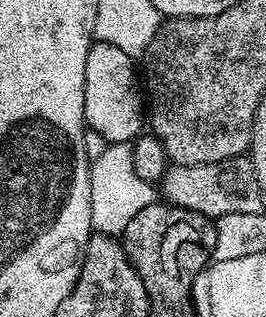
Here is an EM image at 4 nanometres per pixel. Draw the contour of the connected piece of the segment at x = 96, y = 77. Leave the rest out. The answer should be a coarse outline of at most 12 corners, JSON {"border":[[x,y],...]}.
{"border":[[95,42],[84,120],[109,144],[143,130],[133,58]]}

